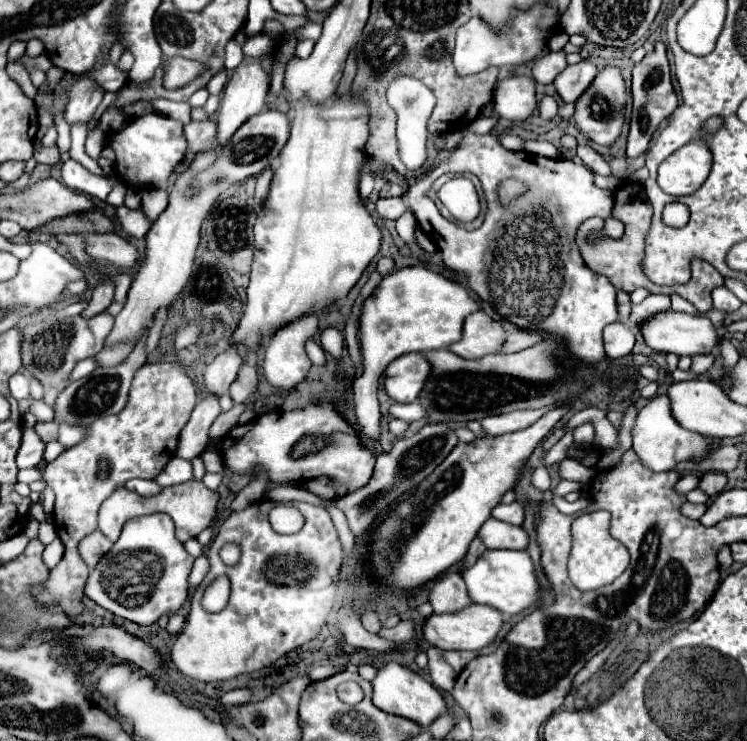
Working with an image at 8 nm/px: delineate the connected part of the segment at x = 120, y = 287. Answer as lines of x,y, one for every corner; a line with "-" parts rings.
116,273
114,277
112,277
112,281
114,281
114,285
116,285
116,297
114,297
114,301
124,301
126,299
126,293
128,293
128,289
130,289
130,283
132,283
132,275
128,275
128,273

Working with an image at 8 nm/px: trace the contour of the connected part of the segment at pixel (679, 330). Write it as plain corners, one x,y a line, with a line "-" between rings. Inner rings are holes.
660,311
658,315
650,315
650,319
642,321
638,331
642,333
648,347
662,353
676,353
676,355
698,355
698,353
710,353
716,349
718,333
710,319
706,315
688,315
678,311

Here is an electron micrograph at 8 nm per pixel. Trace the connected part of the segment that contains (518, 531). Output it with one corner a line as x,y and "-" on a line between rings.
494,517
484,521
478,537
488,549
526,549
528,545
528,535
522,527
502,523

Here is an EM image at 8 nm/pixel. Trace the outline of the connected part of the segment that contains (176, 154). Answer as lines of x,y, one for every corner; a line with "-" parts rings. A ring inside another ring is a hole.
146,113
128,121
128,125
114,135
110,135
110,147
116,153
116,175
134,189
164,189
170,191
170,175
186,155
186,137
182,133
182,123
158,113

